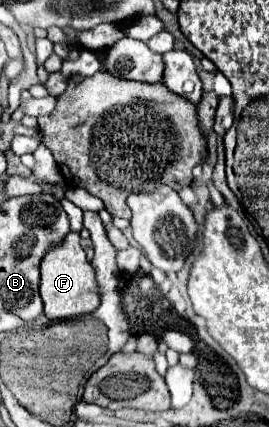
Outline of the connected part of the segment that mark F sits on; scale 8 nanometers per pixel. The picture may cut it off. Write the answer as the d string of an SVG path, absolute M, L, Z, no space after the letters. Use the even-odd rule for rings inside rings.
M69 232L65 242L55 250L49 250L41 262L41 298L45 304L45 316L49 320L67 320L91 314L101 302L95 270L87 262L80 241L80 234Z

